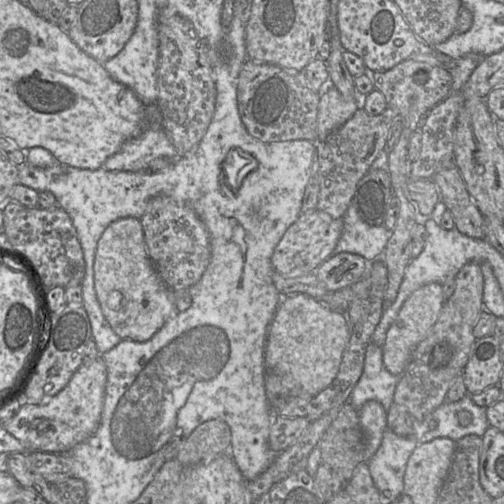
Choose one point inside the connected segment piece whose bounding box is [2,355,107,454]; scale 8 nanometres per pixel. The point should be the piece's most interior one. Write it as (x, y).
(70, 417)

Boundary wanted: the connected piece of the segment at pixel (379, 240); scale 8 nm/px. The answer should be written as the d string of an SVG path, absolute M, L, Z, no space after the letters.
M354 199L343 216L343 231L332 255L342 252L358 254L373 262L381 257L392 231L384 225L373 226L363 221L354 209Z

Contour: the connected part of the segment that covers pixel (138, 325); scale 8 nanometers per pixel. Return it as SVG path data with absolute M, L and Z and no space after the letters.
M121 218L105 229L95 253L94 285L105 318L122 340L149 340L175 313L174 292L163 282L149 257L140 219Z

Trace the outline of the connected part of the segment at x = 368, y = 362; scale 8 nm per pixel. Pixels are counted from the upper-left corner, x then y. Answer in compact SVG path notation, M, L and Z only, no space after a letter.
M371 342L366 348L363 372L352 389L348 403L359 411L367 401L376 400L388 413L400 377L387 371L382 361L382 347Z

